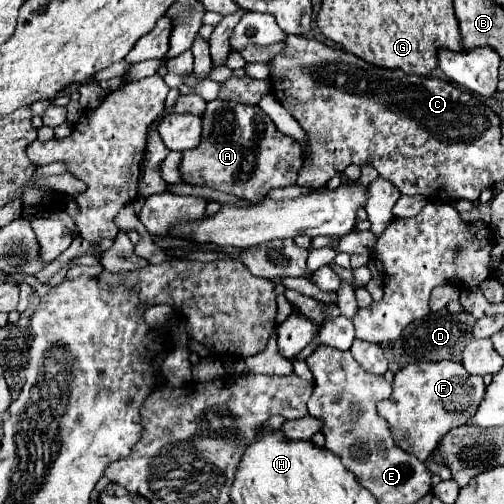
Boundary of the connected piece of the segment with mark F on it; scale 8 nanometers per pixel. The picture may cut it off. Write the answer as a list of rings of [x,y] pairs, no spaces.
[[[415,362],[407,364],[395,374],[393,392],[387,400],[379,402],[377,410],[387,420],[395,444],[407,454],[413,454],[425,462],[431,450],[451,428],[471,422],[483,394],[483,378],[467,374],[459,362]]]

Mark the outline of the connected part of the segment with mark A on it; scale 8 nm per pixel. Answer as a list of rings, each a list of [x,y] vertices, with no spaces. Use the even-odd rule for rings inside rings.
[[[227,100],[207,102],[203,114],[203,138],[195,150],[183,152],[181,174],[187,184],[209,186],[237,198],[261,202],[277,186],[295,184],[297,170],[303,166],[301,144],[277,130],[259,106]]]

